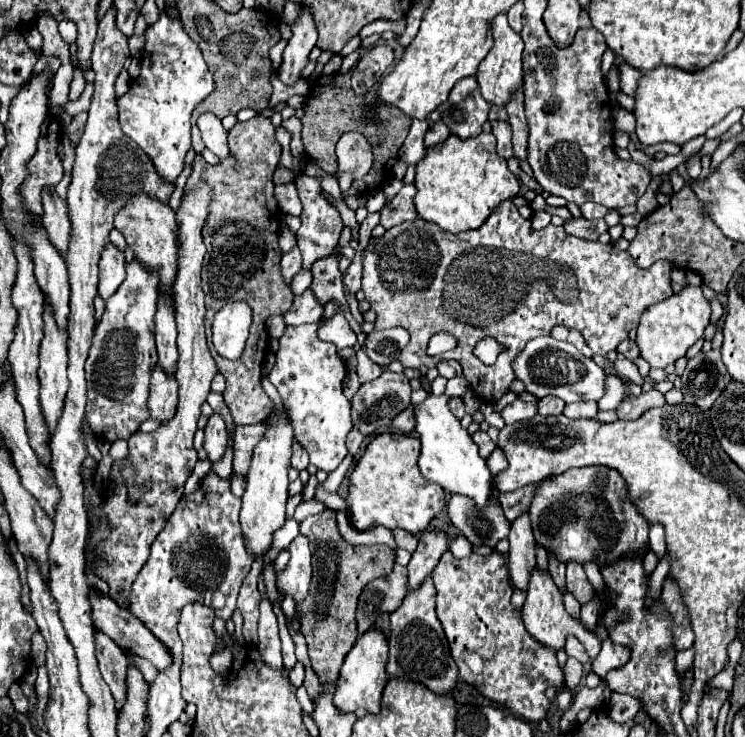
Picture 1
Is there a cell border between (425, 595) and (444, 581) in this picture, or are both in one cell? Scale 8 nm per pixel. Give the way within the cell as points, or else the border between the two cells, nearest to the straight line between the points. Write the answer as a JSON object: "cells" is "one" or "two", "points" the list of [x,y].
{"cells":"two","points":[[430,576],[433,578],[434,588],[437,592],[437,617],[443,626],[447,641],[449,642],[451,655],[458,668]]}

